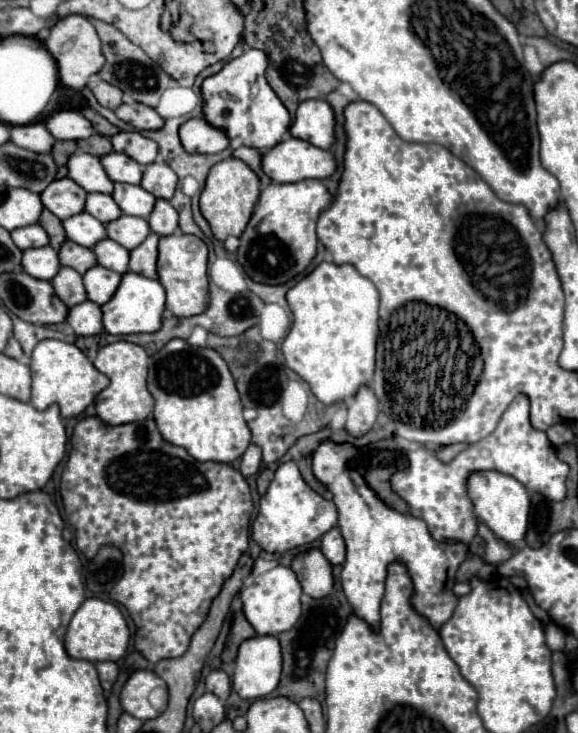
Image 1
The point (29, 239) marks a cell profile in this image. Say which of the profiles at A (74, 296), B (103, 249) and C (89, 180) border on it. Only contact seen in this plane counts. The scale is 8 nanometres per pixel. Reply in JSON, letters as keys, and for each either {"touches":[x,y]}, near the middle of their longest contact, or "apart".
{"A":"apart","B":"apart","C":"apart"}

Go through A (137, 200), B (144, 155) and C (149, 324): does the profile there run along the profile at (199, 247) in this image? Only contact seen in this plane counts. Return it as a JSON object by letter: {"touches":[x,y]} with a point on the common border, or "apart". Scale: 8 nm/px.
{"A":"apart","B":"apart","C":{"touches":[164,292]}}

